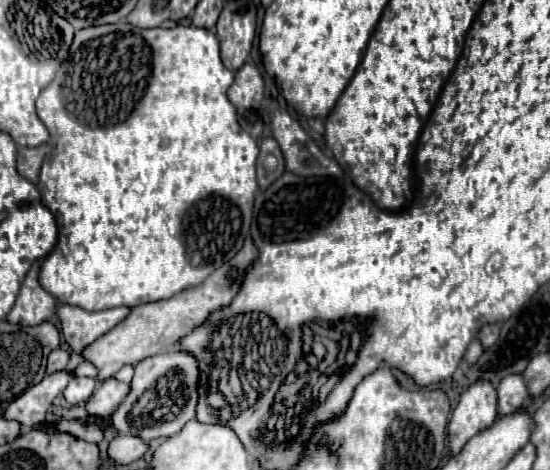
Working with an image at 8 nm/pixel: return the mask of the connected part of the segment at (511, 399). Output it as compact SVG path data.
M508 375L498 385L498 417L512 415L524 405L528 393L522 375Z

